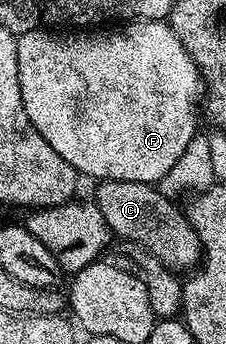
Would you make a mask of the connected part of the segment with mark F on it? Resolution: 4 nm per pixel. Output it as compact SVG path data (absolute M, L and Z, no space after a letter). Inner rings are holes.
M130 20L130 21L127 21L127 22L126 22L126 23L125 23L125 24L122 24L122 25L126 25L126 26L122 26L122 27L120 27L120 28L119 28L119 30L102 30L102 29L99 29L99 30L98 30L98 31L97 31L97 32L70 32L70 33L74 33L74 34L70 34L70 35L66 35L66 34L62 34L62 33L66 33L66 32L55 32L55 31L54 31L54 30L53 30L53 29L50 29L50 28L39 28L39 29L36 29L36 30L30 30L30 31L29 31L29 32L27 32L27 33L26 33L26 34L20 34L20 35L17 35L17 40L18 40L18 75L19 75L19 76L20 76L20 96L21 96L21 97L22 97L22 103L23 103L23 104L24 104L24 112L28 112L28 120L32 120L32 124L33 124L33 125L34 125L34 127L35 127L35 128L36 128L36 132L40 132L40 136L44 136L44 140L48 140L48 144L52 144L52 148L56 148L56 152L60 152L60 156L64 156L64 160L68 160L68 164L72 164L72 168L73 168L73 169L74 169L74 170L77 170L77 171L78 171L78 173L79 173L79 175L82 175L82 176L85 176L85 177L86 177L86 174L87 174L87 176L88 176L88 177L90 177L90 178L94 178L94 179L93 179L93 180L105 180L105 181L107 181L107 182L148 182L148 183L151 183L151 184L158 184L158 183L161 183L161 180L162 180L162 177L163 177L163 176L164 176L164 175L166 175L166 174L167 174L167 173L168 173L168 172L169 172L169 171L170 171L170 169L171 169L171 168L172 168L172 164L176 164L176 160L180 160L180 156L181 156L181 154L183 154L183 153L184 153L184 148L188 148L188 144L189 144L189 143L190 143L190 141L191 141L191 140L193 140L193 138L194 138L194 136L195 136L195 134L197 134L197 133L199 133L199 130L200 130L200 126L198 126L198 118L199 118L199 122L200 122L200 103L201 103L201 102L202 102L202 101L203 101L203 98L204 98L204 79L203 79L203 77L202 77L202 73L200 73L200 72L199 72L199 71L198 71L198 65L197 65L197 64L195 64L195 63L194 63L194 61L193 61L193 60L192 60L192 56L188 56L188 52L187 52L187 51L186 51L186 50L185 50L185 48L184 48L184 47L182 47L182 45L181 45L181 44L180 44L180 40L179 40L179 39L178 39L178 37L177 37L177 36L175 36L175 35L174 35L174 33L173 33L173 32L172 32L172 28L171 28L171 27L170 27L170 25L168 25L168 24L167 24L167 23L166 23L166 22L165 22L165 21L162 21L162 20Z

